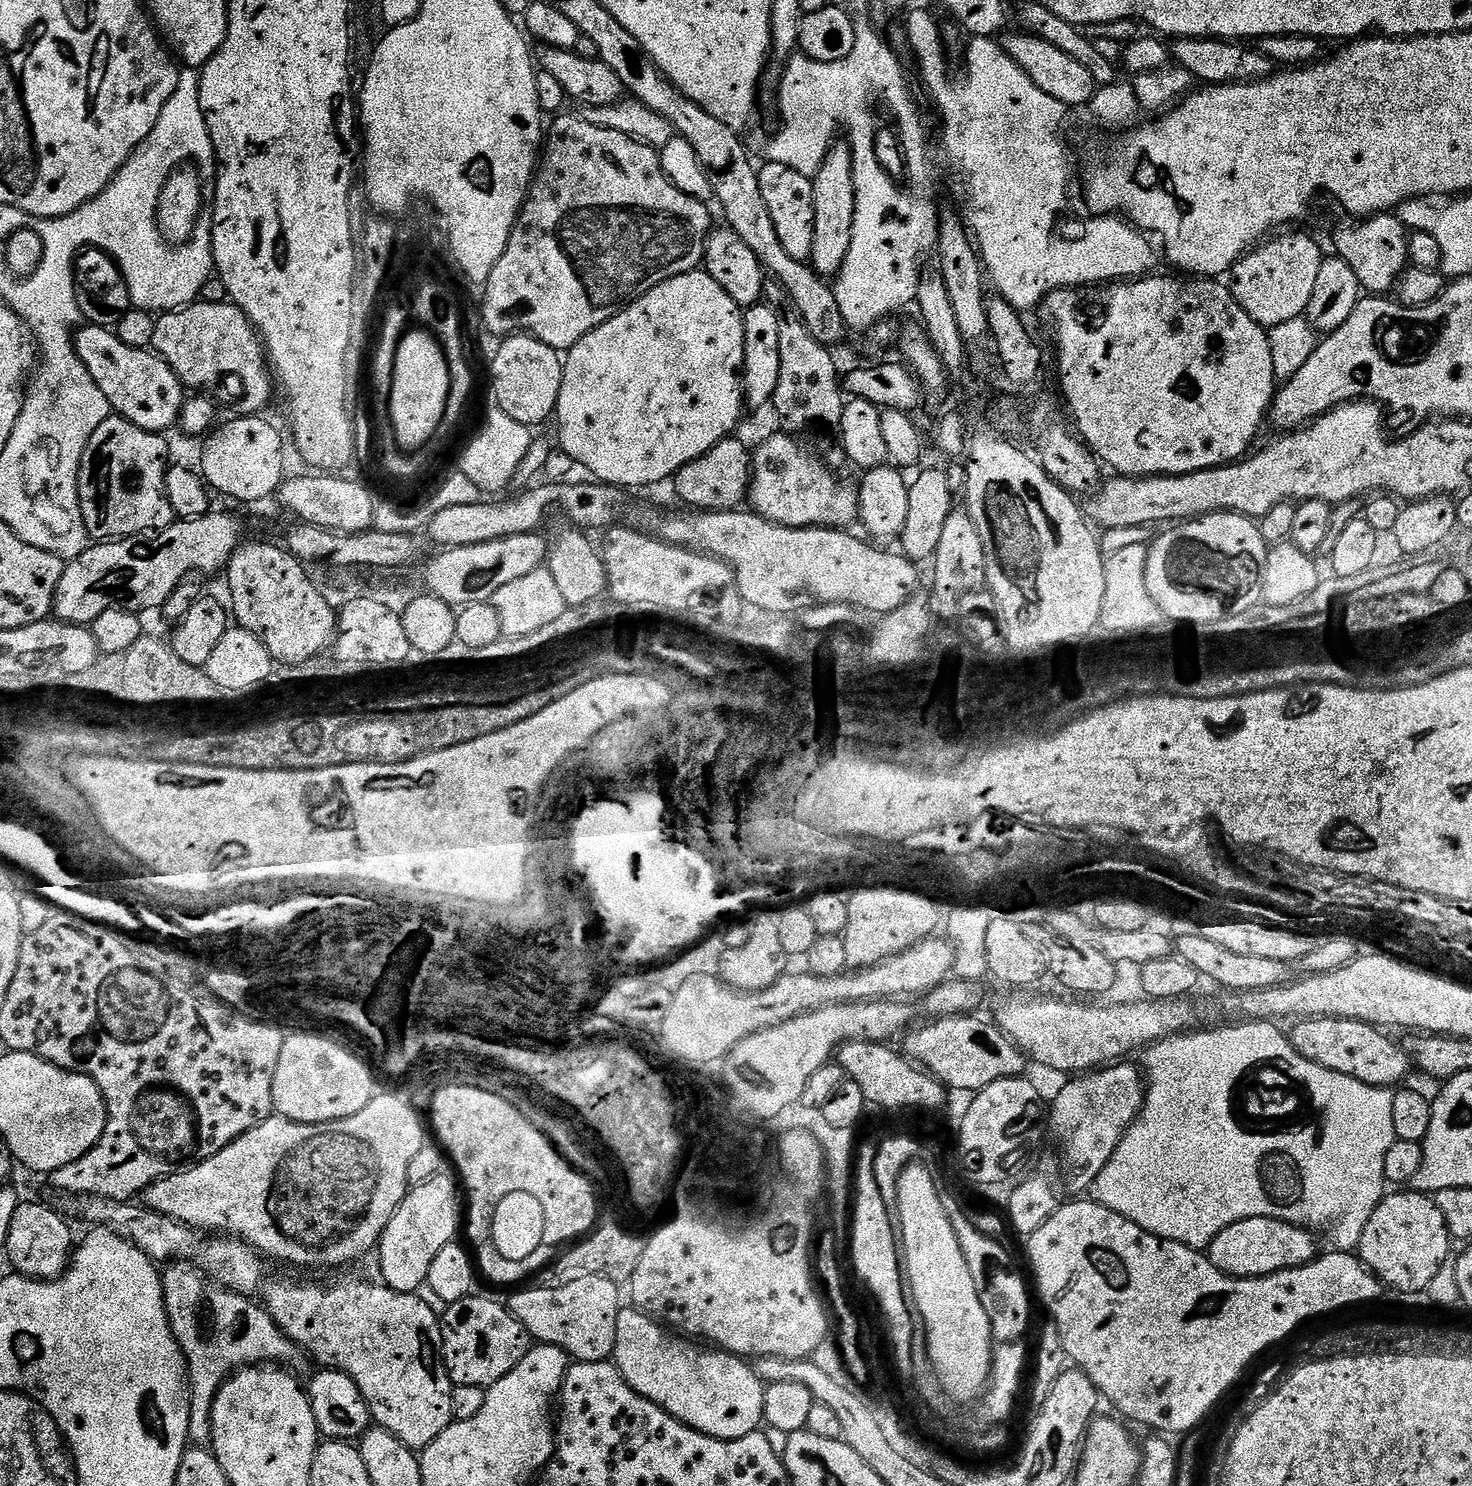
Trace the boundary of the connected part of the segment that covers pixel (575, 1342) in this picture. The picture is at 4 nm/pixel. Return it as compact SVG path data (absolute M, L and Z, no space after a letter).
M582 1278L578 1282L570 1282L565 1288L525 1287L510 1303L512 1317L520 1323L525 1333L533 1341L561 1348L573 1361L582 1364L602 1364L613 1359L616 1351L616 1335L618 1334L618 1314L622 1307L620 1301L621 1285L614 1284L604 1278Z

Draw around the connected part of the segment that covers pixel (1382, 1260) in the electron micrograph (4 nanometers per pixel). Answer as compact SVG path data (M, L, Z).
M1415 1190L1397 1192L1400 1192L1397 1196L1385 1195L1374 1210L1370 1222L1364 1227L1358 1258L1369 1272L1375 1274L1381 1285L1391 1289L1393 1293L1418 1292L1417 1294L1424 1294L1428 1292L1434 1278L1438 1277L1438 1272L1442 1270L1442 1264L1450 1257L1454 1244L1446 1230L1446 1218L1442 1218L1442 1210L1438 1210L1436 1201L1431 1195Z

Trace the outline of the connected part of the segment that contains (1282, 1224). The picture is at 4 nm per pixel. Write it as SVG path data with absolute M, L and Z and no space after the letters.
M1250 1218L1226 1226L1226 1230L1222 1230L1212 1239L1206 1252L1218 1271L1238 1280L1250 1280L1272 1276L1276 1272L1285 1272L1289 1268L1299 1268L1309 1263L1317 1255L1312 1236L1311 1231L1297 1228L1285 1220Z

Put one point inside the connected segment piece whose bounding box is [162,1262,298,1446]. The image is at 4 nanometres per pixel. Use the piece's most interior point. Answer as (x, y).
(218, 1330)

